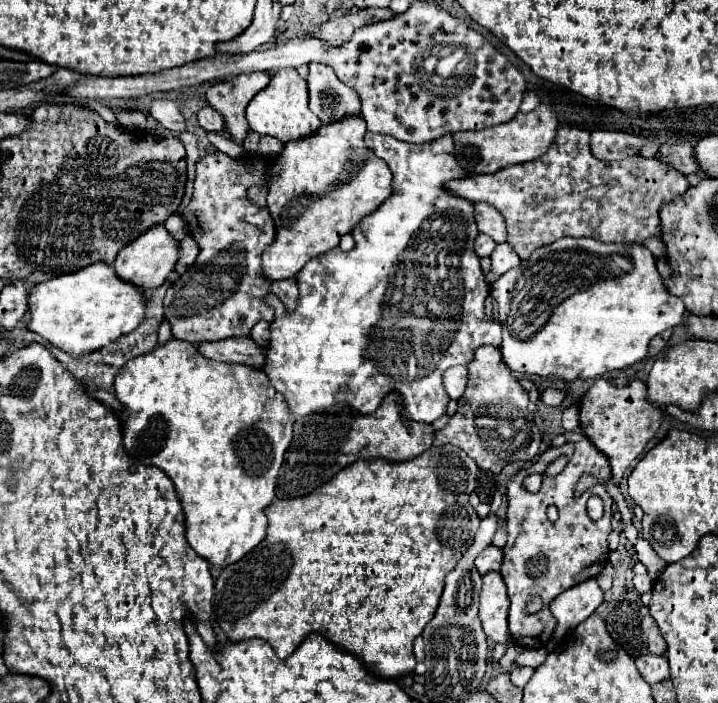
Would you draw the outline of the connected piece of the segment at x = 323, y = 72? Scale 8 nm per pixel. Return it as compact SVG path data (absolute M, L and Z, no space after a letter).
M326 63L308 65L308 107L324 123L334 123L350 115L360 115L360 101L354 89L344 85Z

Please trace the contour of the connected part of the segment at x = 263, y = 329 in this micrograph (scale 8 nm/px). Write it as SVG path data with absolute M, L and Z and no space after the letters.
M258 321L254 327L252 327L252 339L258 343L258 345L266 345L270 337L270 323L268 321Z

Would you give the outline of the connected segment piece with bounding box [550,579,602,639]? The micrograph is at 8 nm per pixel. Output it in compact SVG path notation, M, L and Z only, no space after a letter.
M596 579L582 581L582 585L574 585L574 589L566 589L550 603L550 613L554 613L558 625L554 637L562 639L570 629L576 629L582 621L586 621L596 607L602 603L602 589Z

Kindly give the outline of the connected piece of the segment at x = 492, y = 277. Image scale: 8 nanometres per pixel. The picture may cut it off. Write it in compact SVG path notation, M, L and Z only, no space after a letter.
M500 243L500 245L496 245L496 249L492 251L492 255L490 255L490 261L492 261L492 265L490 265L490 273L488 273L488 283L494 283L500 275L504 275L506 271L510 271L514 265L518 265L518 255L510 249L510 245L508 243Z

